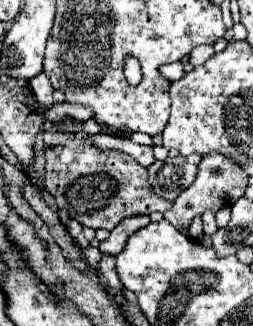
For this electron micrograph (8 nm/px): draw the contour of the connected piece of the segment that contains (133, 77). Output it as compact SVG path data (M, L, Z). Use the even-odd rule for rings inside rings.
M127 58L127 62L125 62L125 78L131 84L139 84L141 82L141 68L137 66L135 58Z

